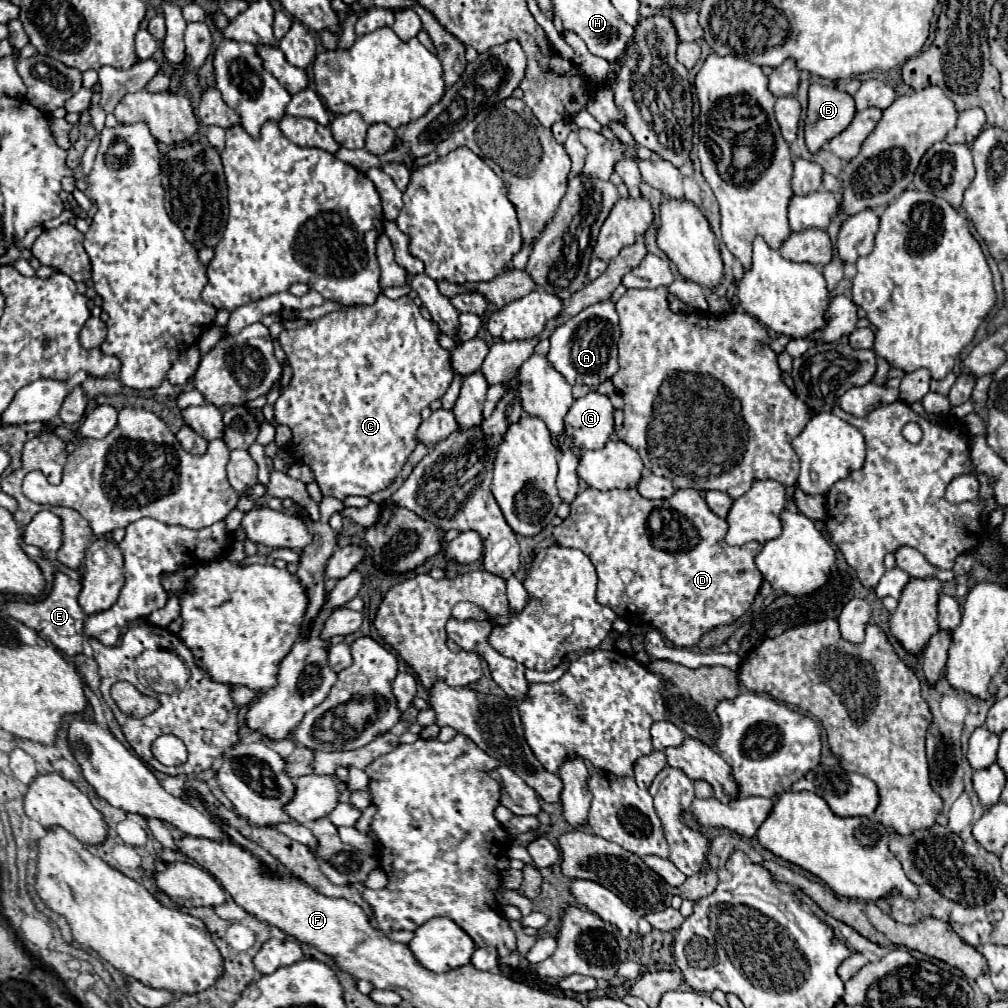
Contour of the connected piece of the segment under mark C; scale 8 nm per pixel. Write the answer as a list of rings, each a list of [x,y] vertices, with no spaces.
[[[380,295],[376,299],[376,303],[372,305],[358,305],[358,307],[350,307],[346,311],[334,311],[334,313],[328,313],[316,321],[312,321],[308,327],[300,327],[300,329],[294,329],[294,331],[282,331],[278,341],[282,345],[282,349],[286,351],[288,355],[288,361],[290,361],[290,367],[292,367],[292,379],[290,383],[286,385],[286,389],[280,393],[278,401],[274,403],[274,423],[278,425],[288,425],[292,429],[292,441],[288,445],[288,453],[290,457],[296,459],[296,463],[302,463],[302,465],[308,465],[320,485],[320,491],[322,495],[332,495],[336,499],[344,499],[348,495],[372,495],[384,487],[388,487],[388,483],[400,473],[402,465],[406,463],[406,459],[410,457],[410,453],[414,451],[416,447],[416,431],[422,423],[422,417],[420,417],[420,411],[424,407],[428,407],[434,399],[440,399],[452,379],[454,379],[454,373],[452,373],[452,367],[450,367],[450,351],[442,349],[438,345],[438,335],[440,335],[440,327],[432,321],[432,319],[424,319],[420,315],[420,309],[418,305],[406,295],[406,297],[400,297],[396,301]]]

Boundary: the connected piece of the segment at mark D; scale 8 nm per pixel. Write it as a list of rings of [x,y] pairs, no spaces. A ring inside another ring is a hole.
[[[588,487],[586,491],[578,493],[576,499],[570,503],[570,515],[558,525],[552,529],[552,541],[560,547],[572,547],[572,549],[580,549],[590,561],[592,565],[596,567],[596,573],[598,573],[598,589],[596,589],[596,601],[600,605],[606,605],[610,607],[612,611],[616,611],[618,617],[622,617],[626,623],[634,623],[634,625],[652,625],[654,629],[658,629],[660,633],[664,633],[676,647],[694,647],[700,637],[718,627],[718,625],[724,625],[724,623],[734,623],[742,613],[746,613],[746,609],[752,605],[756,593],[760,591],[760,583],[764,579],[764,575],[760,575],[756,563],[754,563],[754,557],[756,557],[756,551],[760,551],[760,543],[756,541],[750,541],[750,543],[744,543],[740,547],[730,547],[726,541],[724,541],[724,535],[728,531],[728,523],[726,519],[714,515],[708,505],[704,503],[704,495],[702,491],[676,491],[672,497],[668,499],[656,499],[656,501],[650,501],[650,499],[644,499],[642,495],[638,495],[636,489],[612,489],[612,491],[598,491],[598,489],[592,489]]]

